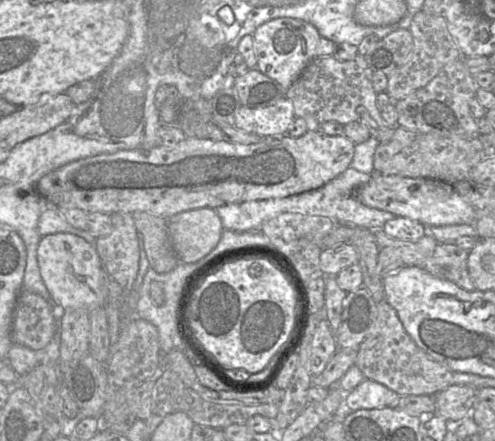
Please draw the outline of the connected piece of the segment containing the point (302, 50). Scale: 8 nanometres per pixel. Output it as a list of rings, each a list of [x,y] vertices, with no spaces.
[[[276,18],[260,25],[252,34],[257,70],[275,80],[287,90],[306,66],[316,58],[316,48],[321,39],[317,28],[303,20]]]

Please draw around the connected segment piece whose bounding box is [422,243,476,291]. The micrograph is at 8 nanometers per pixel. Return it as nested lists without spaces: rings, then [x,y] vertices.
[[[437,243],[422,268],[436,278],[453,282],[466,290],[476,290],[467,269],[468,252],[453,243]]]

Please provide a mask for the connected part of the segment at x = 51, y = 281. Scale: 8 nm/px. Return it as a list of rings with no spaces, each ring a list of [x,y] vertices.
[[[69,233],[46,235],[39,241],[37,262],[42,280],[56,305],[64,309],[88,310],[105,307],[108,299],[107,274],[94,245]]]

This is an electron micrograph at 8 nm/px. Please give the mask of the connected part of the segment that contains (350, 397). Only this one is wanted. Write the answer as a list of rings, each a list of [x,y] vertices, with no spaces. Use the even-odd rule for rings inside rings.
[[[365,378],[358,386],[345,394],[344,402],[351,411],[381,409],[390,407],[399,397],[399,394],[386,386]]]

